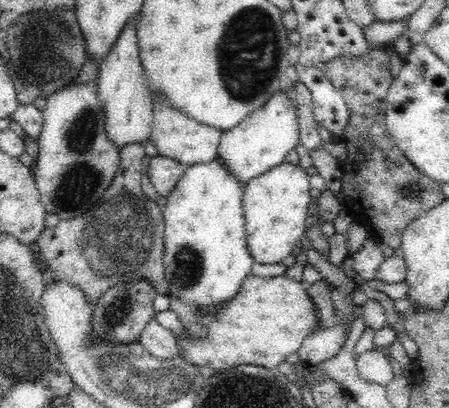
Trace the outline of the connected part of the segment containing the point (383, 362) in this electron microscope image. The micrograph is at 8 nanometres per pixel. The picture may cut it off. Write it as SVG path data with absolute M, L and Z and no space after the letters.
M381 348L366 350L356 355L356 366L360 376L368 382L386 387L394 379L392 365Z

